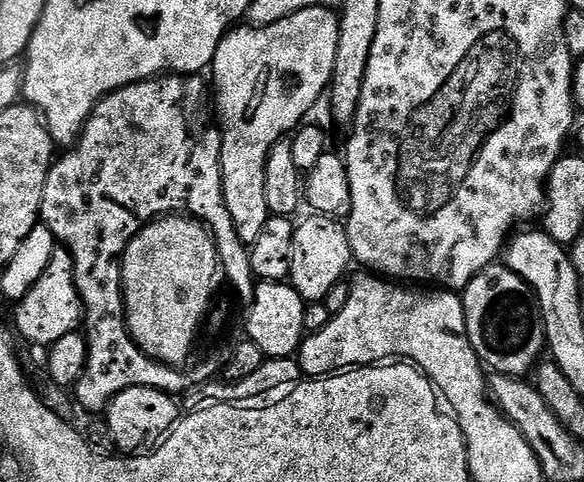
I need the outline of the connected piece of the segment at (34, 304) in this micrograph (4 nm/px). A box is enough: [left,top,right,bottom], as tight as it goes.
[16,247,85,347]

